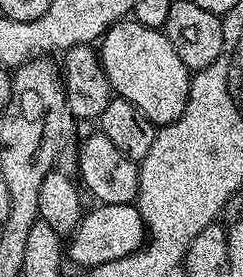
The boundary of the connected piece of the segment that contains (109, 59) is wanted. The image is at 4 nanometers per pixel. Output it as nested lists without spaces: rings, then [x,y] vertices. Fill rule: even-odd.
[[[134,20],[115,22],[105,31],[97,49],[112,91],[141,108],[143,115],[156,127],[173,124],[181,112],[185,112],[193,74],[181,56],[173,52],[173,44],[169,44],[162,30],[145,28],[145,24]]]

